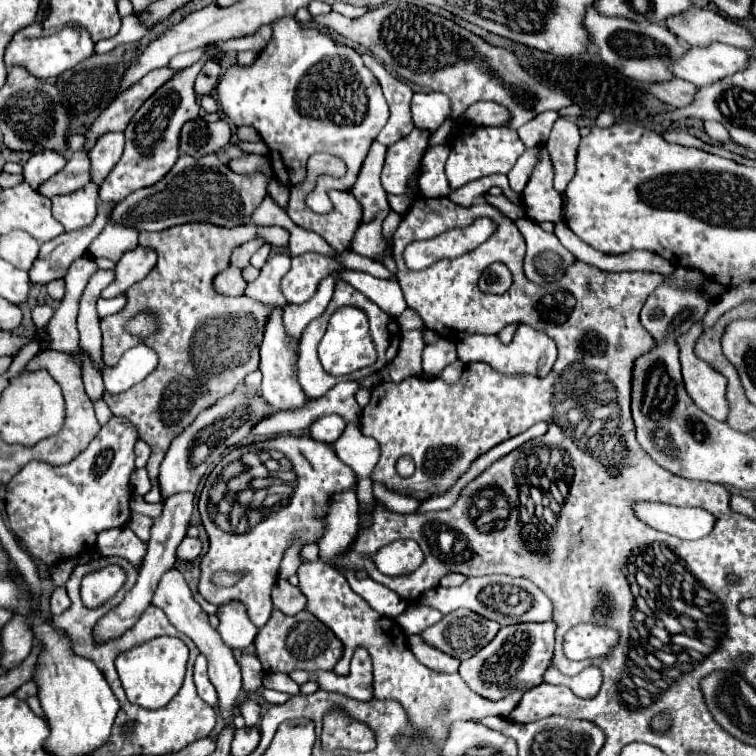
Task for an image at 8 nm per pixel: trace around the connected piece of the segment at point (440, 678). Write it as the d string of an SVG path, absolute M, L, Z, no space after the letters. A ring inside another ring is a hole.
M305 561L299 567L297 575L299 575L299 589L307 597L307 609L319 621L323 621L341 639L341 643L345 647L343 657L339 659L339 663L335 665L333 671L337 675L347 675L351 655L355 653L355 649L367 647L371 661L373 661L375 697L399 701L405 707L411 723L415 727L423 727L425 731L429 731L429 735L439 745L445 739L445 733L447 733L447 729L453 721L459 721L459 719L477 721L477 719L483 719L487 715L507 717L509 711L513 711L517 707L517 703L521 701L523 691L513 691L509 697L505 697L501 701L483 699L483 697L475 695L469 687L465 687L465 681L459 677L459 673L451 673L451 675L437 673L437 671L431 671L425 665L421 665L415 659L415 655L409 651L405 635L401 633L399 625L395 625L395 621L391 621L389 617L379 615L375 609L371 609L369 603L349 587L343 573L329 567L327 563ZM379 623L393 623L395 625L395 637L393 637L393 633L383 631Z

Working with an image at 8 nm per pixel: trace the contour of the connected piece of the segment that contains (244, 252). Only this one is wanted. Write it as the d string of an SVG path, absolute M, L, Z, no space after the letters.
M257 237L257 239L251 239L251 241L247 241L247 243L243 243L243 245L239 245L235 251L233 251L233 255L231 255L231 265L235 265L235 267L247 267L249 265L249 257L259 249L259 247L263 247L265 245L265 239L261 239L261 237Z

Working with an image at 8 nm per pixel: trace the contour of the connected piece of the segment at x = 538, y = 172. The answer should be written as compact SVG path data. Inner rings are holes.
M539 147L539 151L540 159L537 167L533 167L533 177L529 177L529 183L521 193L521 203L527 211L527 217L535 223L559 223L564 215L564 198L553 189L555 171L549 151L545 147Z

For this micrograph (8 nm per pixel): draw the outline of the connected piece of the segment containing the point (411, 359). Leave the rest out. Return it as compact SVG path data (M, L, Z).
M405 331L401 337L401 345L397 351L397 359L393 359L393 363L389 363L389 367L383 367L379 371L379 377L383 381L393 381L393 383L401 383L403 379L411 377L411 375L419 375L421 373L421 351L425 347L423 341L423 331Z

